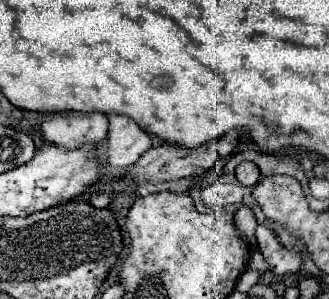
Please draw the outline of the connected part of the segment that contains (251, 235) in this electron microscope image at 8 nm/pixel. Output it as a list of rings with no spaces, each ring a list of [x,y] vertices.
[[[241,207],[235,211],[235,227],[237,231],[245,237],[245,241],[249,245],[255,243],[255,227],[257,227],[257,221],[255,221],[255,215],[251,213],[249,207]]]

